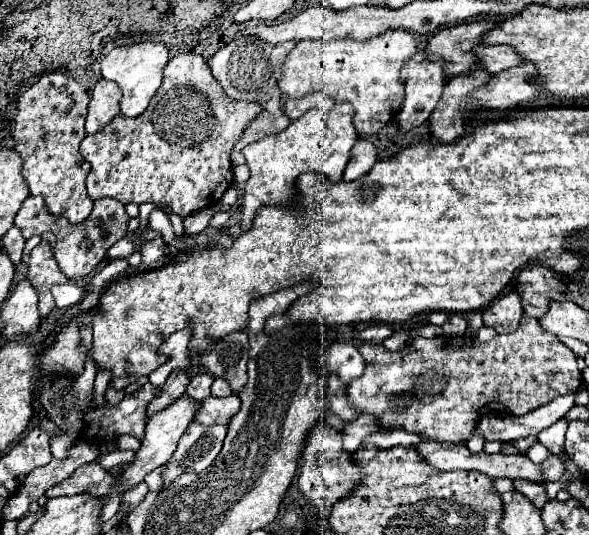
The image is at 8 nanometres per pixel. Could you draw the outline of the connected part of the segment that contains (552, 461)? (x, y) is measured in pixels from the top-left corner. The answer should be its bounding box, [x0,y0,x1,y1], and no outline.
[540,453,568,483]

